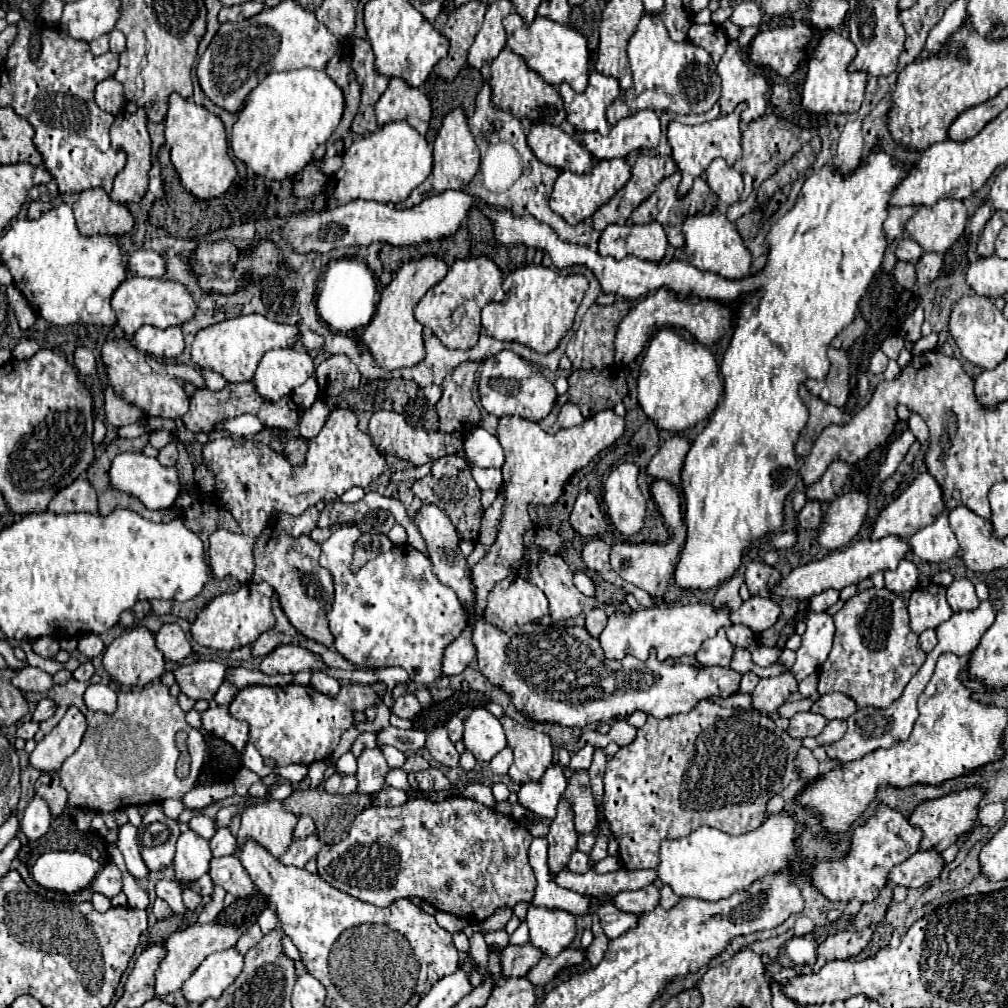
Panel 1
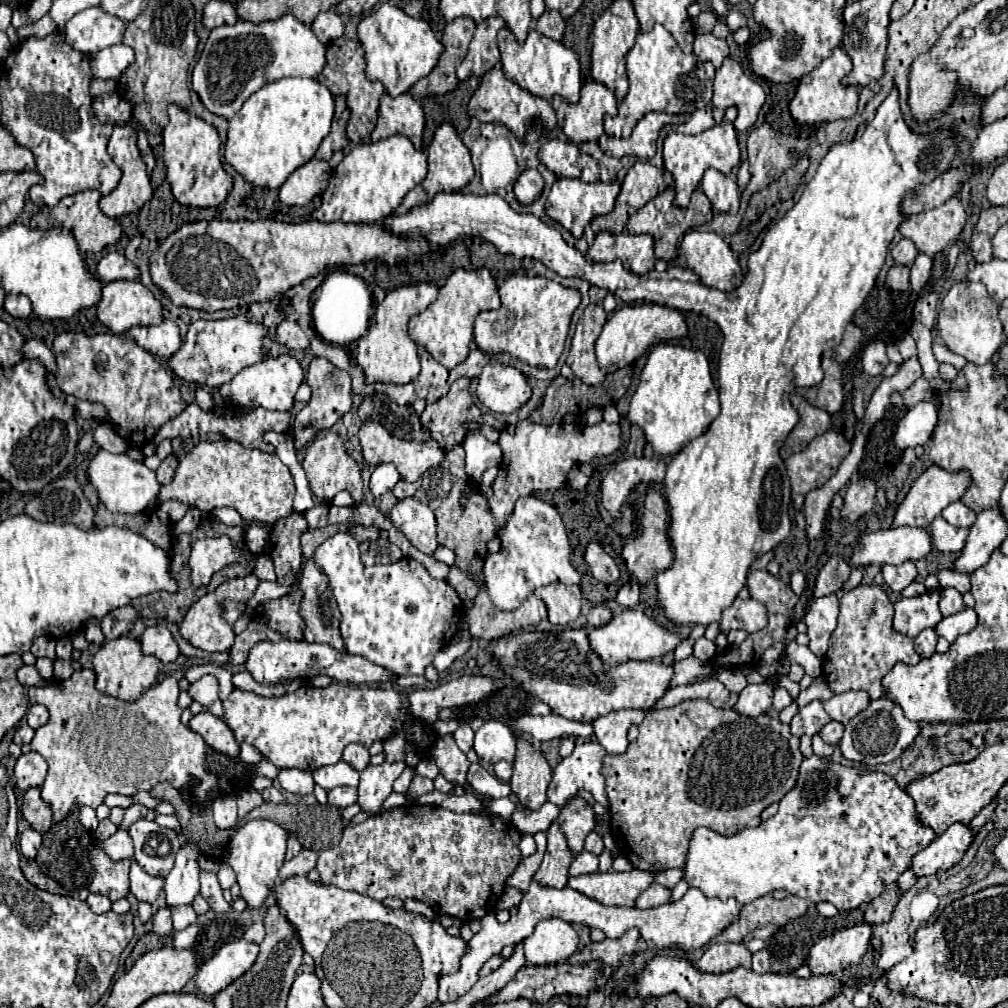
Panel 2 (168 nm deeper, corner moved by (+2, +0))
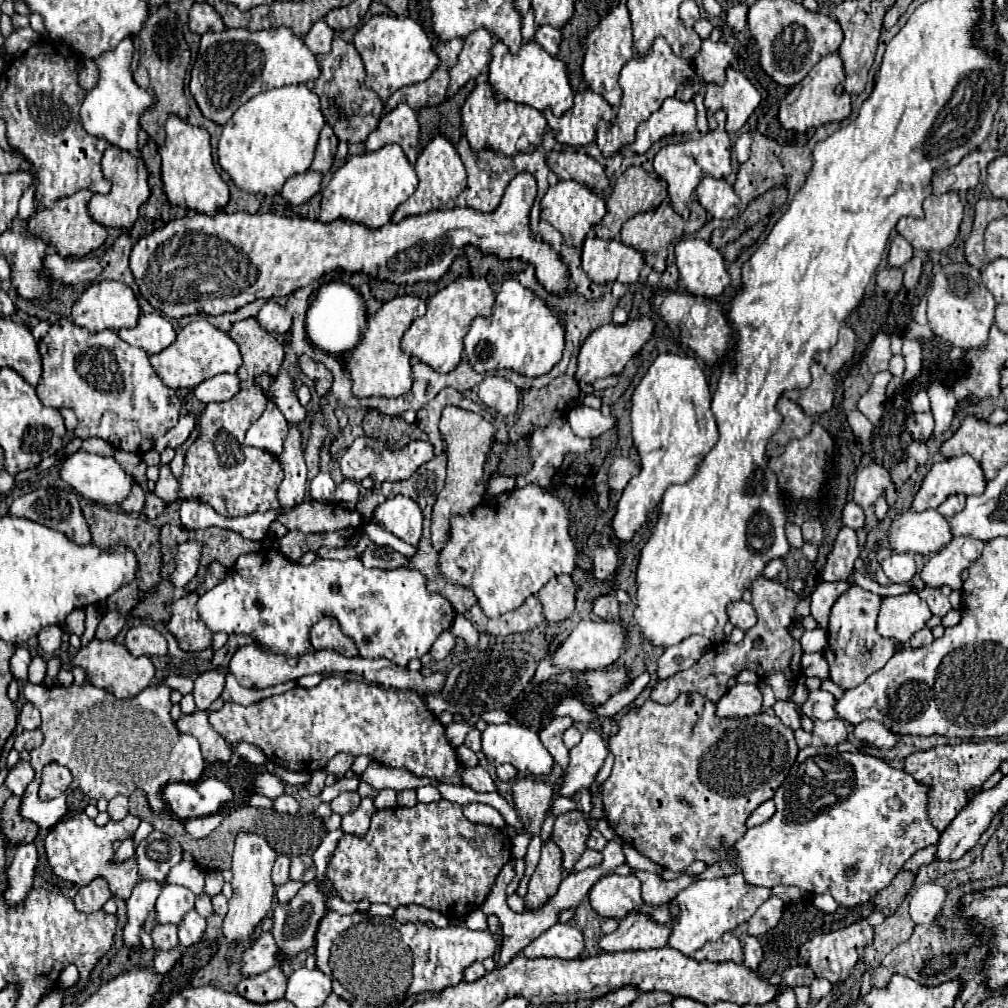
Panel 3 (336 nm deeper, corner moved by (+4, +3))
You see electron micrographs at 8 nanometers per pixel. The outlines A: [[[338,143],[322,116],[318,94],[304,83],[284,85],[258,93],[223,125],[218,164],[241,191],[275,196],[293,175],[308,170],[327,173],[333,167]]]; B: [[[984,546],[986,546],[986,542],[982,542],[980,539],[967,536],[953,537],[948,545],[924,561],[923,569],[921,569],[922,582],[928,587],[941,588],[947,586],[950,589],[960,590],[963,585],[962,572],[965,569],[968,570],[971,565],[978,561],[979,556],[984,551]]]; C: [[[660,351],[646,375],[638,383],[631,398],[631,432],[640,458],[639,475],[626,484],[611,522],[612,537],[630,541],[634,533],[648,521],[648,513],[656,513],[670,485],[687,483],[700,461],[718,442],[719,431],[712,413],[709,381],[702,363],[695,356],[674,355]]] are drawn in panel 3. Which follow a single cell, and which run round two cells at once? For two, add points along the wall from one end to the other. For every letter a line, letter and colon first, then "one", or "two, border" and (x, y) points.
A: two, border (326, 123), (318, 133), (317, 143), (309, 166), (310, 169)
B: one
C: one

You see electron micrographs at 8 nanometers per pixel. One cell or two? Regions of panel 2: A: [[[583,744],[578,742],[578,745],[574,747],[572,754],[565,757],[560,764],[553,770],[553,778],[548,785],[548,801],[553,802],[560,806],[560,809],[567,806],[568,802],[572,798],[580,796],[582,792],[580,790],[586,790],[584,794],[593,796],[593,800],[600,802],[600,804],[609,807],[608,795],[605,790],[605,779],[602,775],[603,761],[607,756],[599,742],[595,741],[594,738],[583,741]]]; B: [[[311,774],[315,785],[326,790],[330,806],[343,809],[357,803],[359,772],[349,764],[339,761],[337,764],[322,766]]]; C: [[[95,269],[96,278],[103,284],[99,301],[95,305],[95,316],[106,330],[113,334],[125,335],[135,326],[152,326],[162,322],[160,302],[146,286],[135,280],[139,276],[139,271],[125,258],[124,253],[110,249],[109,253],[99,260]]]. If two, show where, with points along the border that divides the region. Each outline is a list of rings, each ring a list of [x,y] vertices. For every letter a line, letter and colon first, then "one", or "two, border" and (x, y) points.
A: one
B: two, border (356, 787), (336, 785), (326, 792)
C: two, border (134, 279), (117, 279), (107, 281), (103, 285)

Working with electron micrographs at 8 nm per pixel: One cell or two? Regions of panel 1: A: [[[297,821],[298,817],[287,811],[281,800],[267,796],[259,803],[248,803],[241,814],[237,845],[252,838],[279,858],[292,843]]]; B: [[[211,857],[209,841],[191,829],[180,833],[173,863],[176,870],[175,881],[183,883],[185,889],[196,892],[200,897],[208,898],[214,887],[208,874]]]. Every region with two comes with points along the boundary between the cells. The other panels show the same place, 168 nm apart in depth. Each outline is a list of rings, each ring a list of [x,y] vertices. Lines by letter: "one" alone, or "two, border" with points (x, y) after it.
A: one
B: two, border (207, 873), (193, 881), (185, 880), (182, 882)

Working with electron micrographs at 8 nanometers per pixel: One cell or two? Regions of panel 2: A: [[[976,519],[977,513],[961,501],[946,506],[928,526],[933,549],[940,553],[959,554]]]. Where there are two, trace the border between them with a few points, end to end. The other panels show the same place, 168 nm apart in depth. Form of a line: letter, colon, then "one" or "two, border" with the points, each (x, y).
A: two, border (941, 514), (949, 523), (969, 528)

